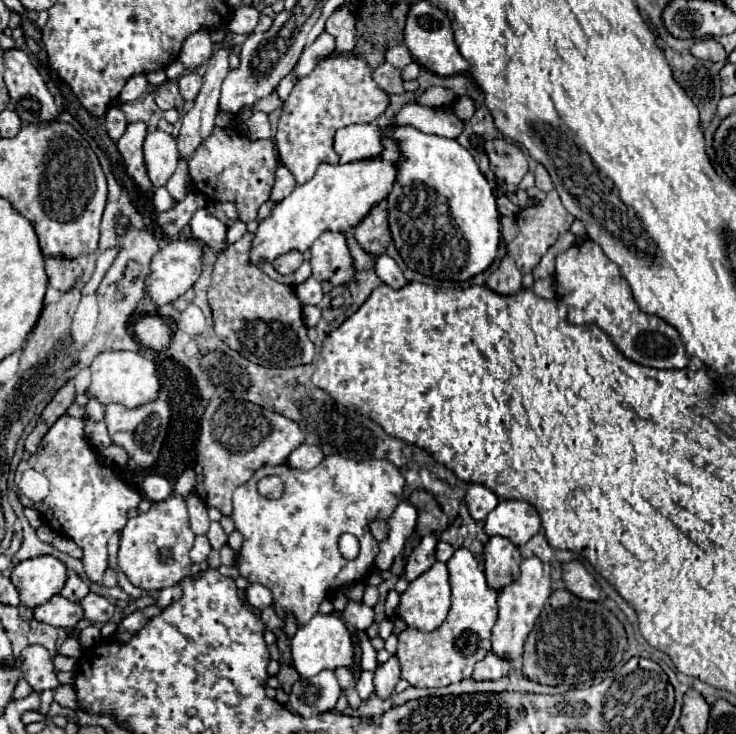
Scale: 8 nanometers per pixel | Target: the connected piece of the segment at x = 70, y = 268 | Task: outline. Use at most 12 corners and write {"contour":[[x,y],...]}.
{"contour":[[45,258],[49,284],[73,288],[83,272],[79,260]]}

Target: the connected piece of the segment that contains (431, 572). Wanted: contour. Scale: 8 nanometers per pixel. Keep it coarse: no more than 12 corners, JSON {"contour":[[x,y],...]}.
{"contour":[[435,562],[401,594],[397,616],[433,632],[451,608],[449,572]]}

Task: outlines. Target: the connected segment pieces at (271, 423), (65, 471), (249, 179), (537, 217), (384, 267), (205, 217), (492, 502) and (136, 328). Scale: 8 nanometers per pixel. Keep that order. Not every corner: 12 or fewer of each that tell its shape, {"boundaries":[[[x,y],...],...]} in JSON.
{"boundaries":[[[211,400],[195,492],[231,516],[233,490],[283,464],[299,426],[247,400]],[[61,416],[31,462],[33,506],[81,546],[101,586],[107,540],[143,496],[101,464],[81,418]],[[213,132],[189,158],[193,188],[245,224],[275,182],[271,140]],[[551,190],[517,218],[519,234],[507,244],[521,274],[575,216]],[[387,254],[375,262],[375,272],[387,286],[407,284],[397,262]],[[205,208],[193,214],[193,238],[225,250],[227,226]],[[471,484],[465,494],[469,514],[485,520],[499,504],[483,484]],[[141,316],[133,334],[157,352],[171,342],[171,328],[161,316]]]}

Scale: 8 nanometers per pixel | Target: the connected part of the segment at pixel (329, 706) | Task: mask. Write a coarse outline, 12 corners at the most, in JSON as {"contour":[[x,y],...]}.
{"contour":[[333,670],[297,680],[289,704],[309,718],[333,710],[341,686]]}

